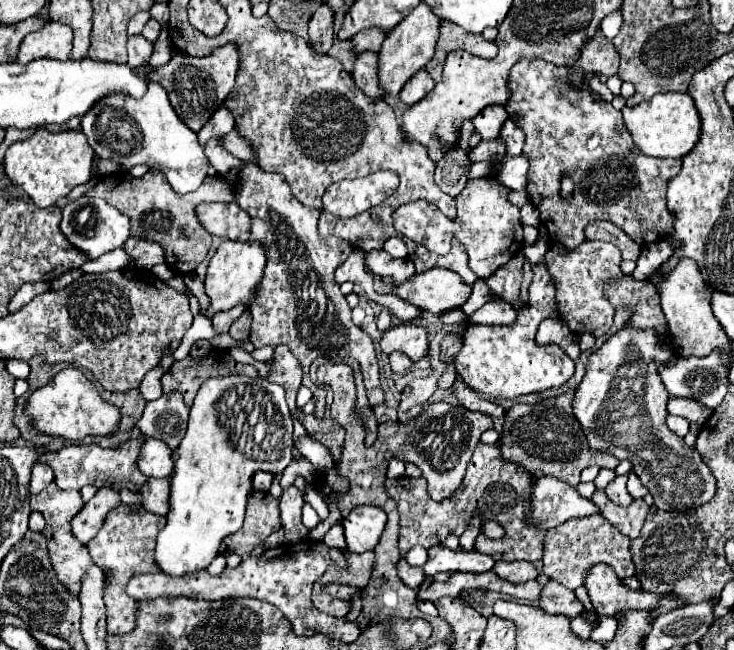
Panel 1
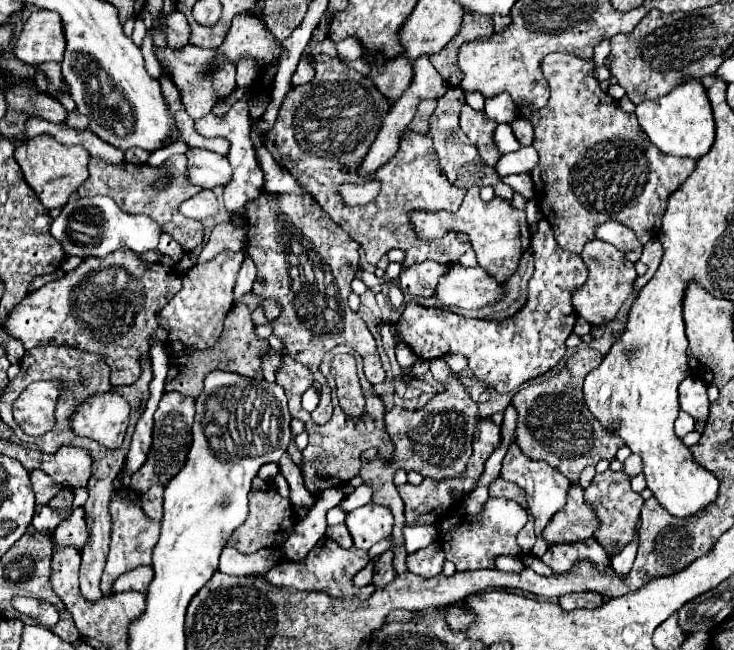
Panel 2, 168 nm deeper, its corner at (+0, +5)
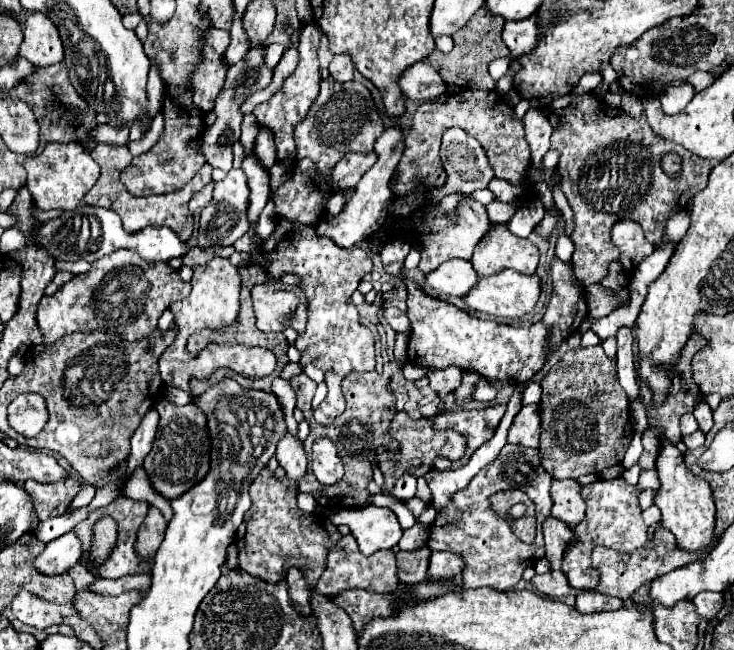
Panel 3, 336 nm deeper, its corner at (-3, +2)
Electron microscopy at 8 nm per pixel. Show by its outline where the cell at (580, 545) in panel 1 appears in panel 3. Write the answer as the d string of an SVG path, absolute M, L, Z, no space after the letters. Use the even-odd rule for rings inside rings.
M555 480L551 498L553 518L565 522L569 528L575 528L579 522L583 522L585 502L581 498L581 484L577 480Z

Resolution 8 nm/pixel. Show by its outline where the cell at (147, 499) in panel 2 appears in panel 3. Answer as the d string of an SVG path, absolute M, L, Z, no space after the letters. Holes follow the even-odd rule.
M149 506L149 512L137 534L137 554L141 554L143 558L153 558L159 544L163 542L165 528L167 528L165 516L155 506Z

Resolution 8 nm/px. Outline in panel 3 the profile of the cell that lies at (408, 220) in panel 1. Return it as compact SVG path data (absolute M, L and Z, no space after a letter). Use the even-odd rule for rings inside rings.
M491 224L487 234L475 246L471 264L479 276L511 268L521 274L533 274L539 262L539 250L531 240L515 236L507 224Z

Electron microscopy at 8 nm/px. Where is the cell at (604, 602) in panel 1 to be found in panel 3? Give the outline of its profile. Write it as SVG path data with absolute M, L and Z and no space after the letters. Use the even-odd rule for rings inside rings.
M549 518L549 522L543 524L543 536L545 536L545 558L549 560L551 570L561 570L565 550L569 548L569 544L575 542L573 530L569 530L563 522Z

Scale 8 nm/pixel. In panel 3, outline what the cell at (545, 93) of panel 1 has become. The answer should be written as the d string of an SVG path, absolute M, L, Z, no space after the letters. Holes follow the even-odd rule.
M585 92L579 96L571 98L571 104L559 110L551 112L551 124L553 124L553 134L551 134L551 150L559 152L559 164L557 164L557 174L559 174L559 188L569 200L569 206L573 210L573 234L571 240L575 244L575 252L571 256L573 270L585 286L591 286L599 282L605 276L605 270L613 258L617 258L617 248L609 242L609 230L615 222L619 220L633 220L639 222L645 238L653 244L657 238L661 238L661 226L675 214L681 212L689 198L705 188L707 176L711 172L711 162L705 158L697 158L695 154L689 154L683 146L673 146L673 142L665 142L663 138L657 138L653 130L649 128L647 120L633 118L621 108L607 108L603 102L597 100L593 92ZM675 152L681 156L681 172L677 176L669 176L665 170L661 170L661 156Z

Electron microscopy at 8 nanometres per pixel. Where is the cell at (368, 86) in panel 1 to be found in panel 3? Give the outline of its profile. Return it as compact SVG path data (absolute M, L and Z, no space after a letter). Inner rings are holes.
M429 62L409 66L399 78L401 92L411 100L431 100L445 92L445 82Z

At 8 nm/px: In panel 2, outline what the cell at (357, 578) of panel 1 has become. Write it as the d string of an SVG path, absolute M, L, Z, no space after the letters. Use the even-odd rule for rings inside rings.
M386 551L386 553L382 555L382 559L378 561L376 573L374 573L374 581L372 581L376 587L386 587L388 583L394 581L396 571L394 571L392 561L394 561L394 553L392 553L392 551Z

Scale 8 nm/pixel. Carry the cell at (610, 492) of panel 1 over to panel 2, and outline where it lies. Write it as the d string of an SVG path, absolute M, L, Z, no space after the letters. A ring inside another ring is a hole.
M630 455L626 461L624 461L624 473L628 477L634 477L638 473L642 473L642 457L640 455Z

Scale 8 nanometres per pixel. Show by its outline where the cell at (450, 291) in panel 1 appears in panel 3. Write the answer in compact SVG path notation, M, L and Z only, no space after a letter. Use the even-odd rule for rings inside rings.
M501 270L497 274L491 276L481 276L477 280L477 284L465 292L463 302L467 304L467 308L481 312L481 314L489 314L489 316L503 316L503 318L523 318L525 314L529 314L539 298L539 278L537 274L519 274L515 270Z

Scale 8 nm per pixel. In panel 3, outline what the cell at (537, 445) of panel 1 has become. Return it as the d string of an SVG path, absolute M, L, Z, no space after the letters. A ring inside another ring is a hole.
M601 346L567 352L571 362L561 360L541 380L541 464L557 480L577 480L581 474L599 474L607 466L623 462L633 430L629 426L627 394L619 386L617 368Z

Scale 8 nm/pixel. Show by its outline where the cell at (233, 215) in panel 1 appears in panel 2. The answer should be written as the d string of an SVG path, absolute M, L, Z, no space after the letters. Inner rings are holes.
M202 189L198 195L190 197L186 203L182 203L180 207L182 215L190 217L190 219L204 219L210 217L218 211L218 203L216 203L216 195L212 193L212 189Z

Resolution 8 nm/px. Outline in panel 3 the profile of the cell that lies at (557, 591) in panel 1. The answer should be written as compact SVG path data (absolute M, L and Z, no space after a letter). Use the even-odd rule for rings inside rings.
M585 592L577 596L575 608L581 614L589 614L589 612L603 612L603 610L617 610L621 608L621 600L619 598L609 598L609 596L601 596L601 594L593 594L593 592Z

